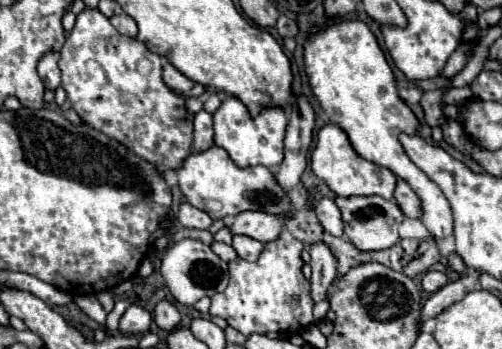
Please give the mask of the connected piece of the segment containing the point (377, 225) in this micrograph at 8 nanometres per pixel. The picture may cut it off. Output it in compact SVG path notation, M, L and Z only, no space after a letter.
M378 195L374 197L336 197L334 203L342 211L342 221L344 221L344 233L358 247L360 251L378 251L378 249L388 249L400 241L398 237L398 227L404 219L404 213L400 207L396 207L394 201L386 201Z

